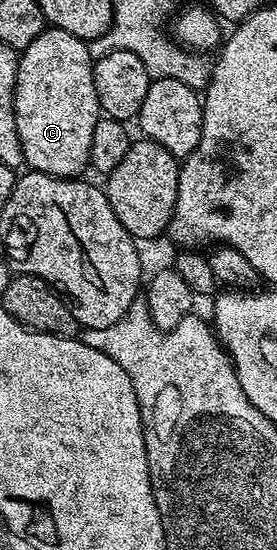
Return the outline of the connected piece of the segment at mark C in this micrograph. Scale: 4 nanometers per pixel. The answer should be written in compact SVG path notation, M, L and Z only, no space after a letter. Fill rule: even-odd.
M45 28L44 32L38 35L38 39L34 39L34 43L30 43L22 50L18 57L16 67L16 126L18 127L18 139L22 143L22 151L24 152L24 165L29 170L45 173L51 177L75 177L79 178L83 169L89 168L88 156L90 155L90 138L94 135L94 127L98 124L102 116L102 110L98 103L98 95L94 91L94 75L92 67L94 59L90 55L87 44L79 41L74 35L70 35L61 29Z

